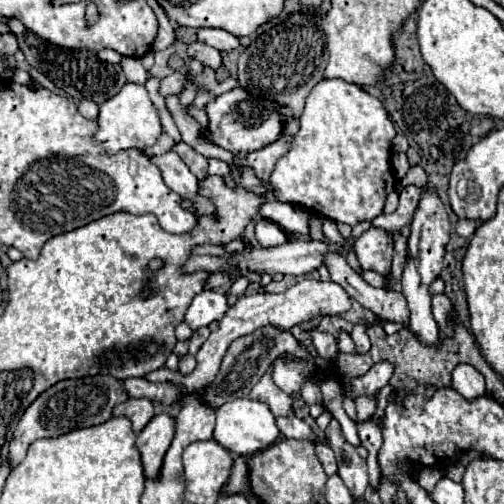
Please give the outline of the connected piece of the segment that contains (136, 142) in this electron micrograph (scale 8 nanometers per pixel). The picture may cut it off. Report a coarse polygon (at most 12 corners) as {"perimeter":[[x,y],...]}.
{"perimeter":[[140,84],[100,106],[106,152],[154,146],[160,114]]}

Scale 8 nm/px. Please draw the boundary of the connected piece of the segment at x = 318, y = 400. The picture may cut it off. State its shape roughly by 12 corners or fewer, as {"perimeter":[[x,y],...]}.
{"perimeter":[[302,384],[302,398],[312,404],[322,404],[322,392],[318,384]]}

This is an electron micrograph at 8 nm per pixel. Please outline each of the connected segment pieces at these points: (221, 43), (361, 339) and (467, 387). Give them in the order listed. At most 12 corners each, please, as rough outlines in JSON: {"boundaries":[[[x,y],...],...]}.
{"boundaries":[[[198,28],[198,42],[234,50],[238,38],[218,28]],[[366,324],[352,328],[352,340],[358,354],[370,350],[370,340],[364,332]],[[470,364],[452,370],[452,384],[464,398],[486,394],[484,376]]]}

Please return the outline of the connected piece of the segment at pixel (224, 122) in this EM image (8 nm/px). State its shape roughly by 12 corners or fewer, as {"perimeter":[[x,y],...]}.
{"perimeter":[[242,88],[204,106],[206,134],[254,152],[282,134],[278,106]]}

